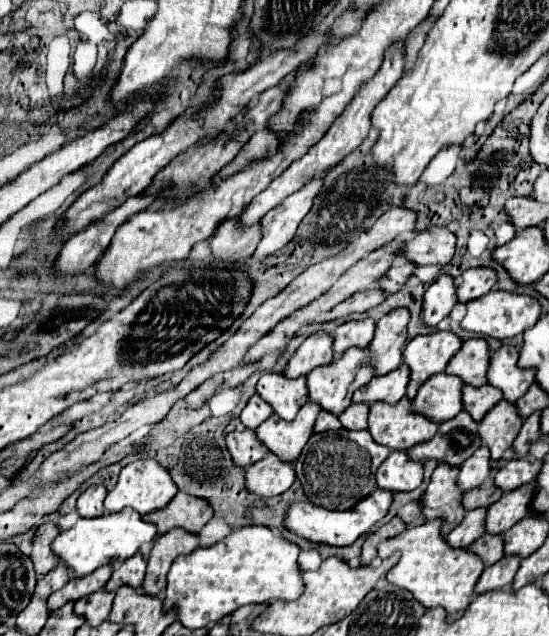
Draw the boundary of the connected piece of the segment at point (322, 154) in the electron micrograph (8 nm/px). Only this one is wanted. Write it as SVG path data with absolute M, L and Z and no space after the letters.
M393 44L387 52L385 52L385 58L383 58L383 64L381 64L381 70L353 96L353 100L347 104L347 108L335 118L335 122L327 128L327 132L323 134L323 138L313 144L309 148L309 152L305 152L301 158L297 158L295 162L289 164L289 168L279 174L277 178L271 180L271 184L259 192L251 204L237 216L241 226L253 226L255 222L259 222L273 206L279 206L287 196L291 196L293 192L301 190L307 182L311 182L317 174L325 172L325 170L331 170L333 166L337 166L347 154L351 154L355 148L359 148L359 144L365 140L365 136L369 134L369 128L371 128L371 112L373 108L385 98L385 94L393 88L393 84L403 76L403 62L405 62L405 54L401 52L401 46L399 44Z

